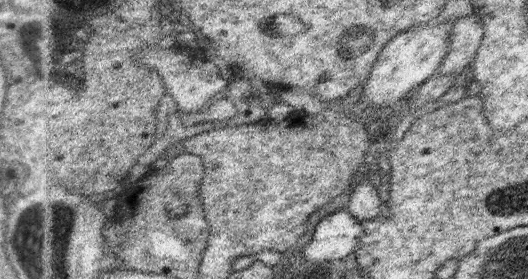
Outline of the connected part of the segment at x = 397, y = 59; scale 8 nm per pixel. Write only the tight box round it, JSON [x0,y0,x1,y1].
[365,21,456,107]

